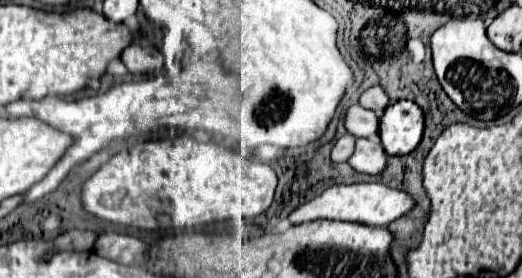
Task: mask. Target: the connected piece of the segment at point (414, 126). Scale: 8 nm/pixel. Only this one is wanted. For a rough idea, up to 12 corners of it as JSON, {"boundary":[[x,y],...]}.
{"boundary":[[393,100],[381,116],[379,138],[391,156],[415,150],[423,112]]}

